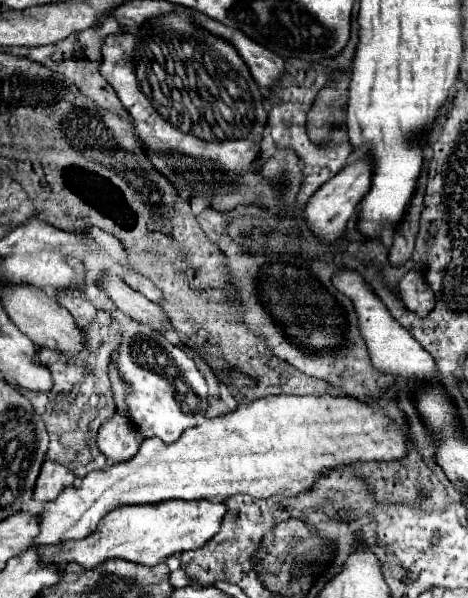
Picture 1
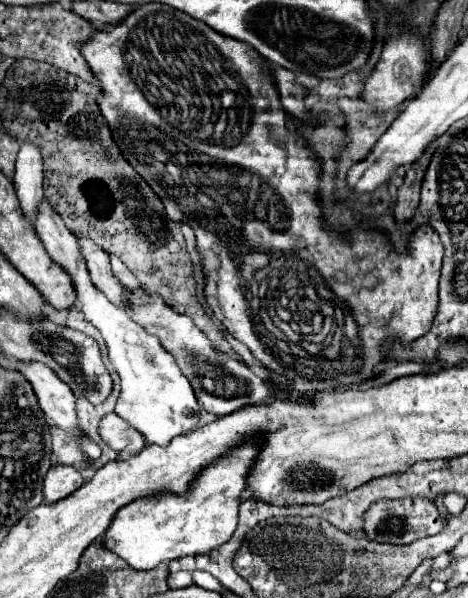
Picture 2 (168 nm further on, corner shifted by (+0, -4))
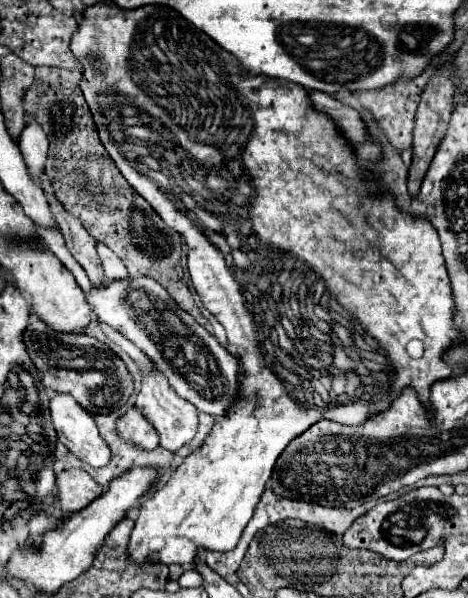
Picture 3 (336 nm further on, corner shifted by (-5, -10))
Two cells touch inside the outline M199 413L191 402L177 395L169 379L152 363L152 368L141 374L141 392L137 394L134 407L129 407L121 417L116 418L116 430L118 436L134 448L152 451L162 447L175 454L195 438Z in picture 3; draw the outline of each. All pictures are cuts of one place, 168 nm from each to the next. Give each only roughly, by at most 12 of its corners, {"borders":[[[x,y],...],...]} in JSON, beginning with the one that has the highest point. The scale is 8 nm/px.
{"borders":[[[155,363],[134,408],[175,454],[197,434],[200,412]],[[138,408],[116,418],[118,436],[139,450],[159,447],[159,436]]]}

